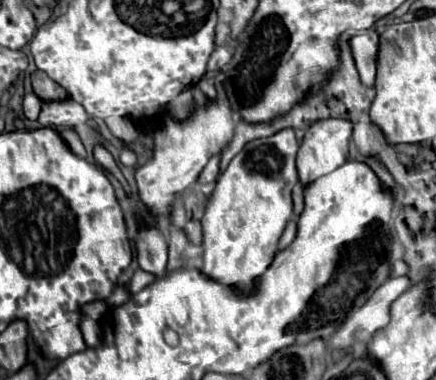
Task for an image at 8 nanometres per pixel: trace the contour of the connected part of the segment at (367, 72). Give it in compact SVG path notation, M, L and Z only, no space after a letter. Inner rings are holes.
M369 29L351 39L351 49L355 57L357 71L361 75L361 83L373 87L375 71L377 71L377 51L379 51L379 35L375 29Z

